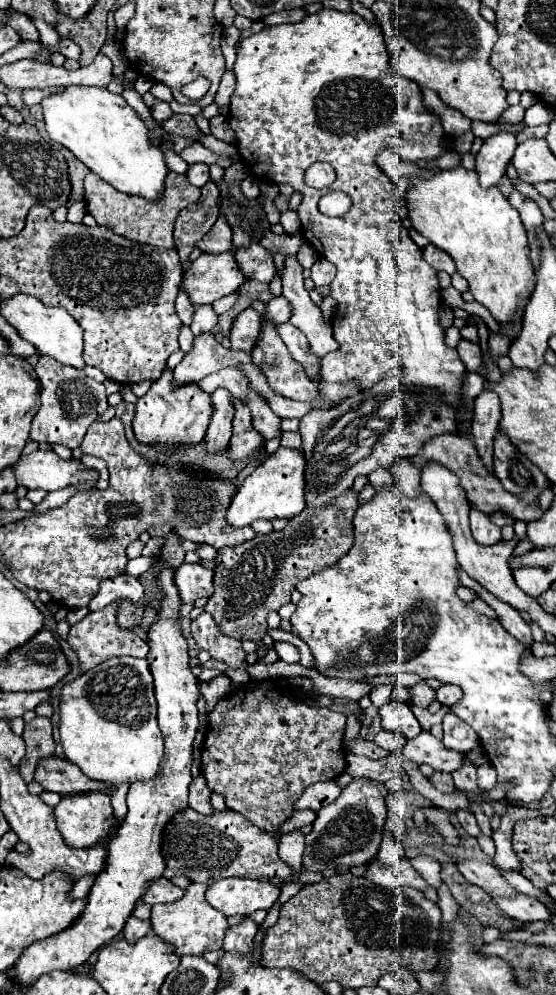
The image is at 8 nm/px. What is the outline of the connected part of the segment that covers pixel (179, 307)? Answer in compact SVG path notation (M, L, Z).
M180 289L180 295L176 299L176 311L178 311L178 317L182 319L182 323L190 325L192 323L192 313L194 313L194 307L188 299L188 293L184 289Z

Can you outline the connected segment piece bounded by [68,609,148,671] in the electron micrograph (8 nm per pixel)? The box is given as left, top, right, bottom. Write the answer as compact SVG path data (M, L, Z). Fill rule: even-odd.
M100 609L100 611L92 611L88 613L80 623L76 623L70 633L68 633L68 643L72 647L72 651L78 655L80 659L80 669L88 671L92 669L96 663L112 657L112 655L132 655L132 657L146 657L148 653L148 645L132 631L124 631L118 627L114 613L108 609Z

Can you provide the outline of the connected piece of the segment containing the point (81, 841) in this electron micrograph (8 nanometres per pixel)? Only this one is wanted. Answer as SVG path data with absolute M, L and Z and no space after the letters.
M90 791L90 793L76 793L76 795L62 795L60 803L54 807L56 825L64 837L64 841L76 849L98 845L106 837L108 829L114 825L110 797L104 791Z

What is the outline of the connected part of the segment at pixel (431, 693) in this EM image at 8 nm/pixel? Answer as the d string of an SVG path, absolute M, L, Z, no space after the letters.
M416 685L412 687L412 703L420 705L420 707L428 707L434 699L436 699L436 691L428 685Z

